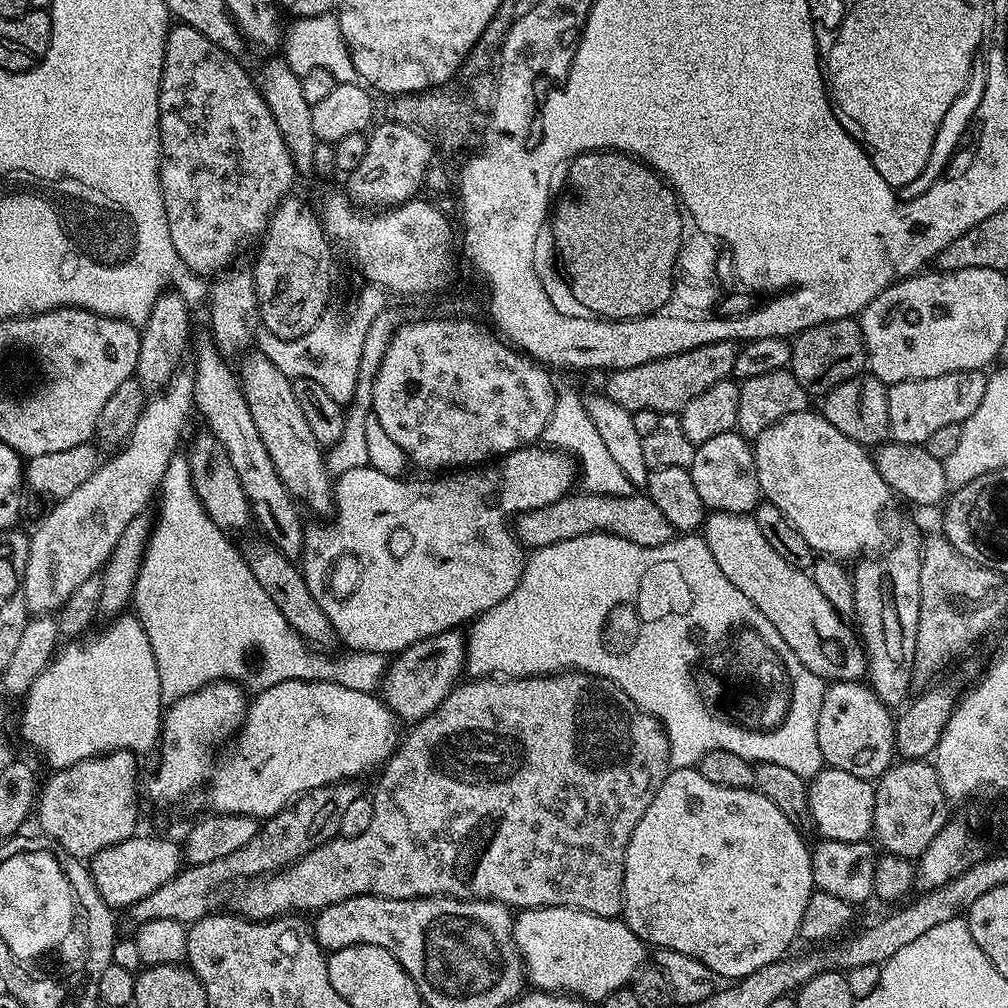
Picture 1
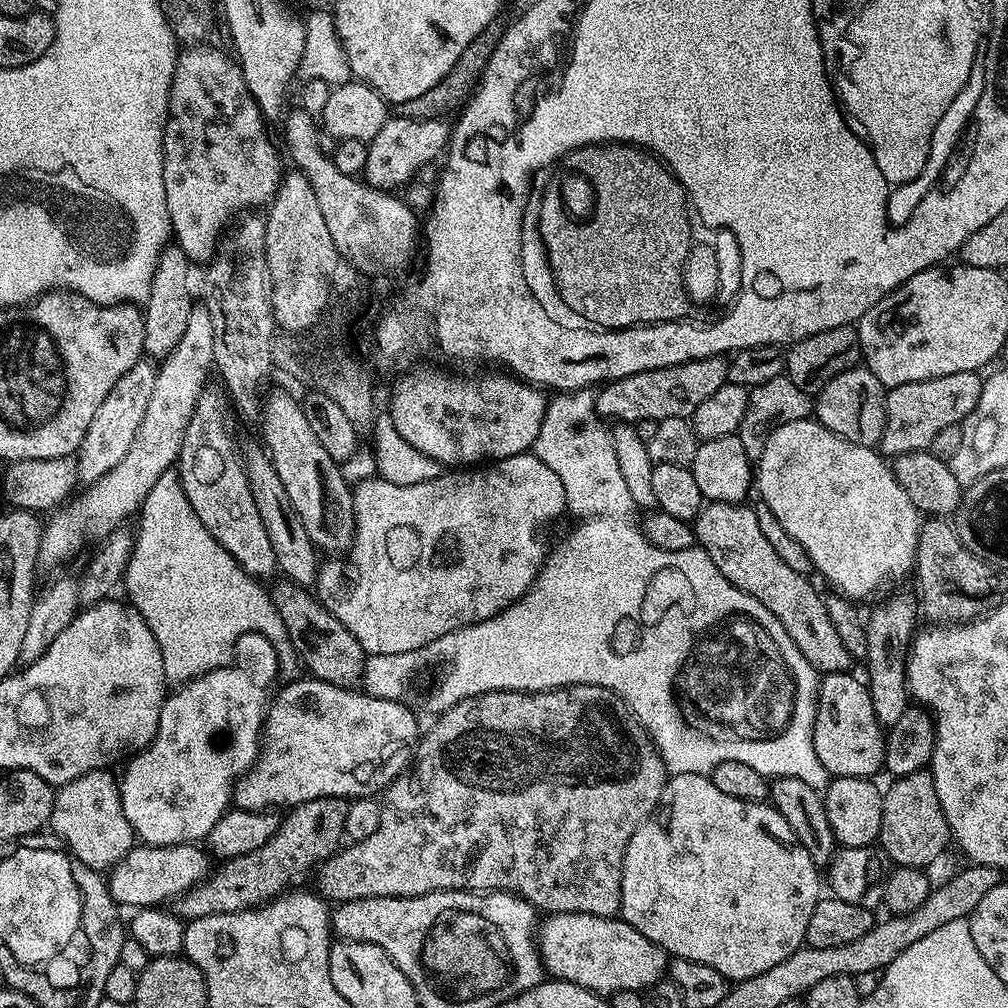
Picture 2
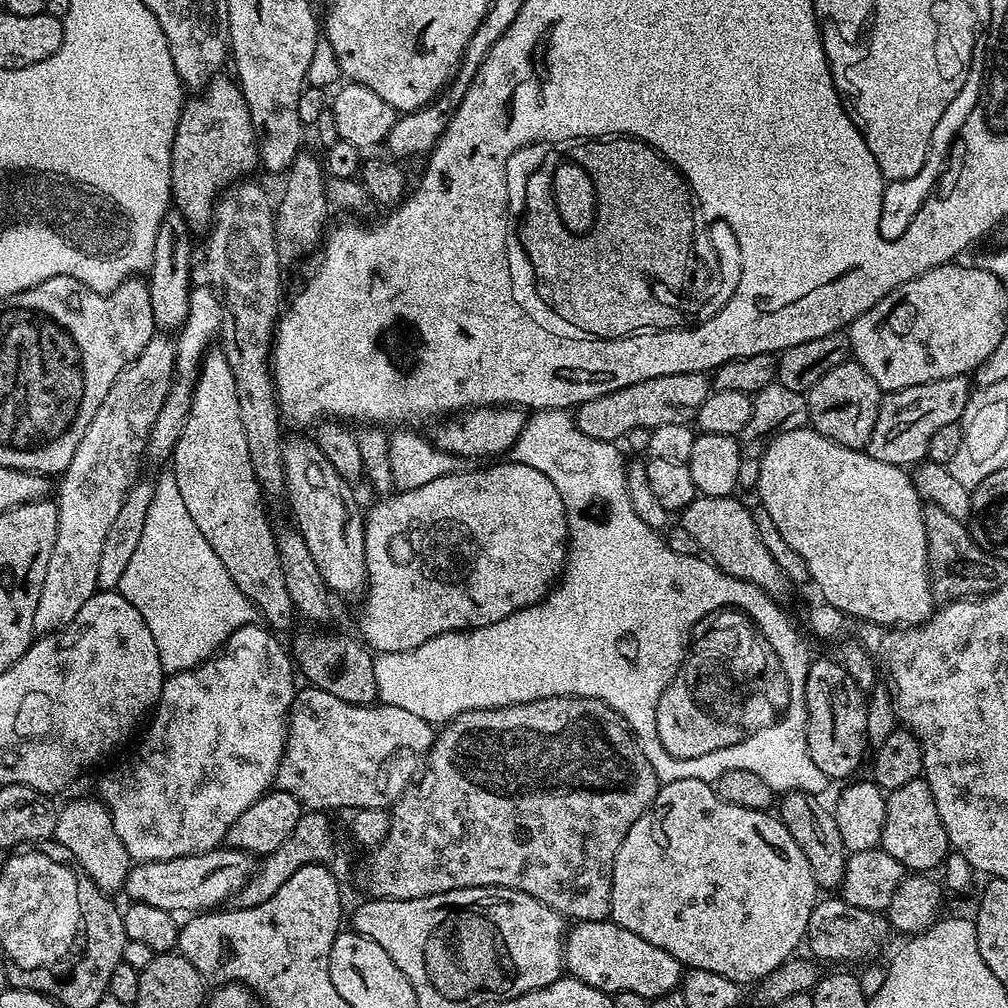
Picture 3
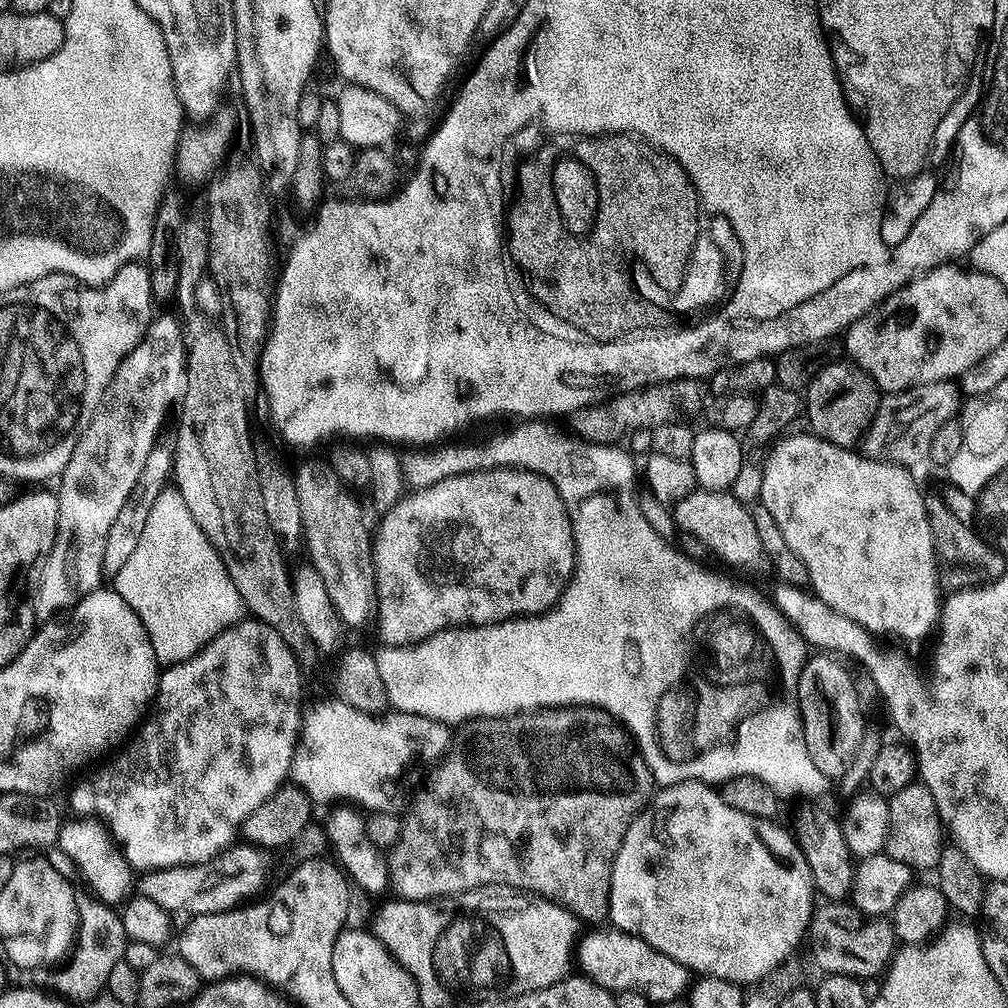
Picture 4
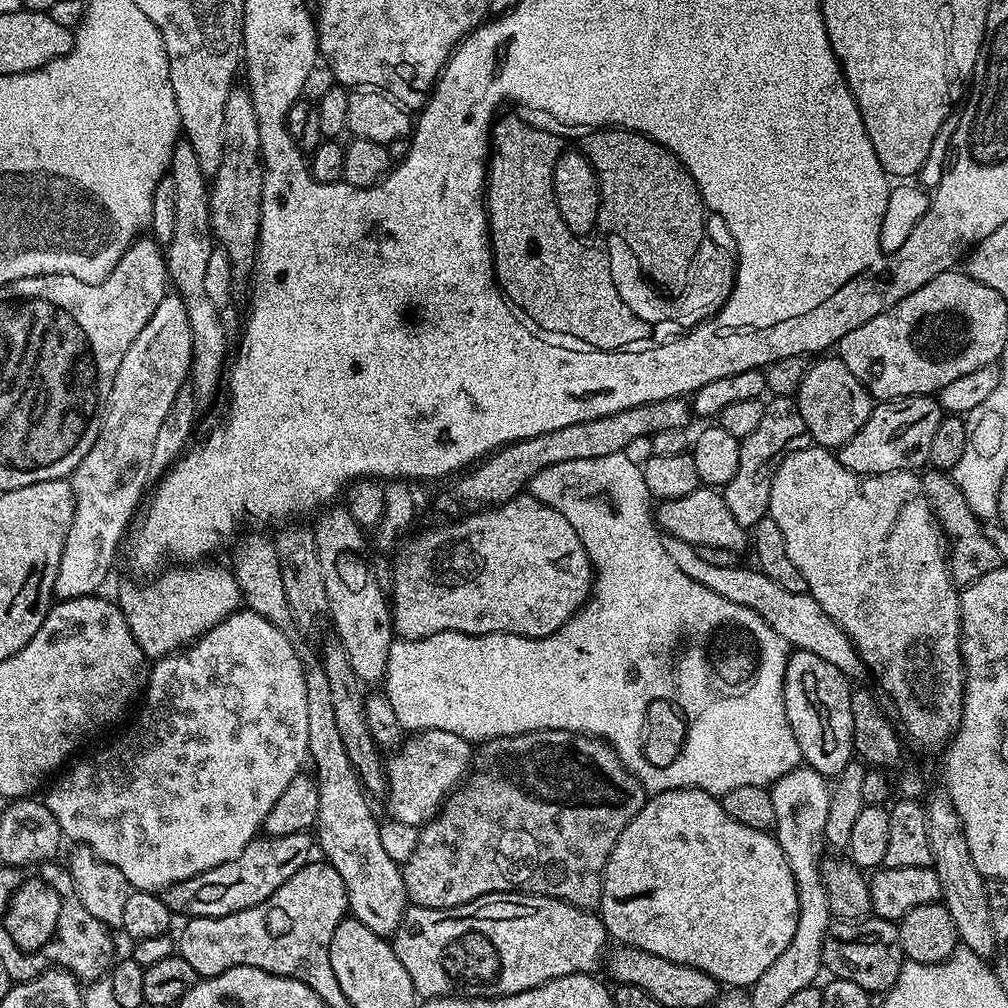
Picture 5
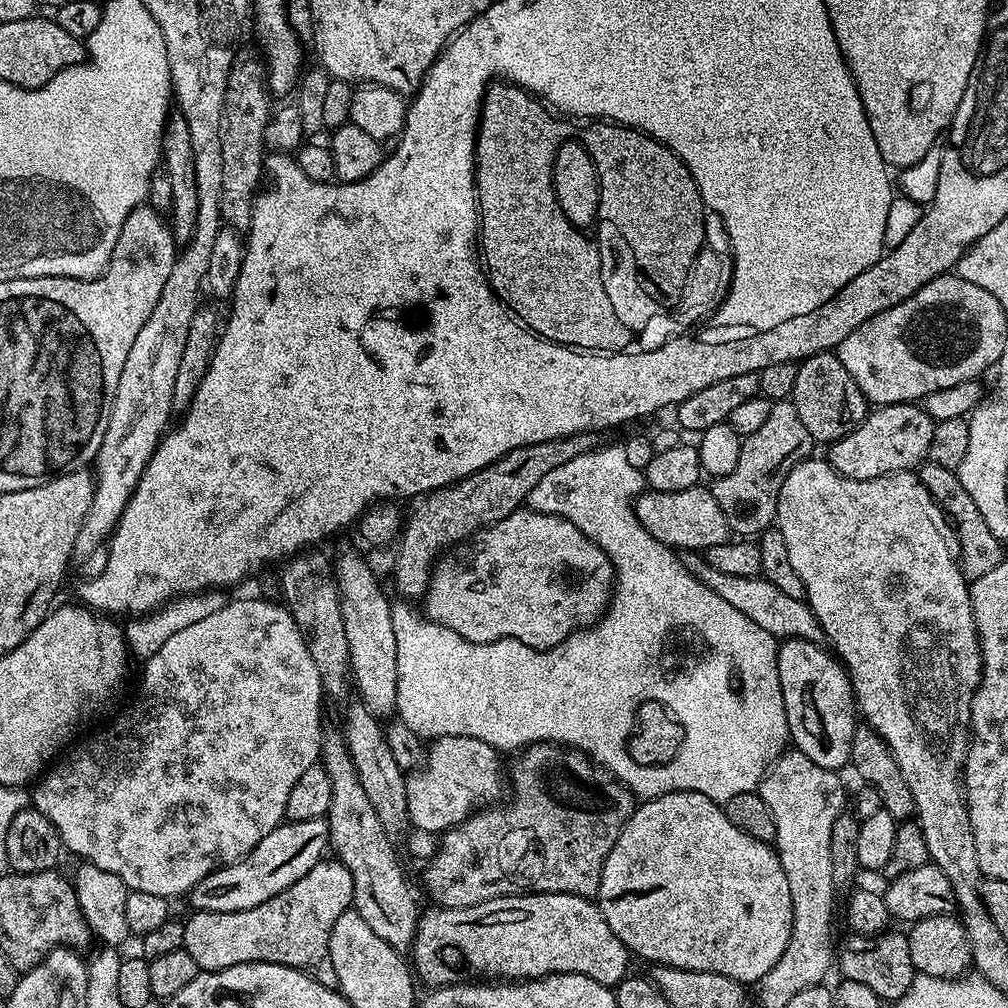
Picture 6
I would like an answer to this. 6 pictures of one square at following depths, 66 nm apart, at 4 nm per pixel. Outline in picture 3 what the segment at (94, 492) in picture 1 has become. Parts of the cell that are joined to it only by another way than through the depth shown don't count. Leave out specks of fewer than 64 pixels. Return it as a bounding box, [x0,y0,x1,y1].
[146,283,220,457]

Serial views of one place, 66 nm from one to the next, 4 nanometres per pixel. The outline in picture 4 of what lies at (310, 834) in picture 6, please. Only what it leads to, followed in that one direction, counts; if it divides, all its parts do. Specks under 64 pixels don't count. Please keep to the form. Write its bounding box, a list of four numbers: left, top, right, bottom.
[138,842,268,916]

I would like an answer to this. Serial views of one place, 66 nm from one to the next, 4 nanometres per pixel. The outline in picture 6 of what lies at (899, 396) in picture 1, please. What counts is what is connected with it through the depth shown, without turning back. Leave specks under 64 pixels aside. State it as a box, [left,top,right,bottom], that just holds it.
[826,403,936,480]

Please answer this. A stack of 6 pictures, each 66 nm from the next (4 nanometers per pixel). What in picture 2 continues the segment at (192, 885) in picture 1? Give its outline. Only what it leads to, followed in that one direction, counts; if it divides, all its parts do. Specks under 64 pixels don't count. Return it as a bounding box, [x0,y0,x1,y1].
[174,796,349,922]

